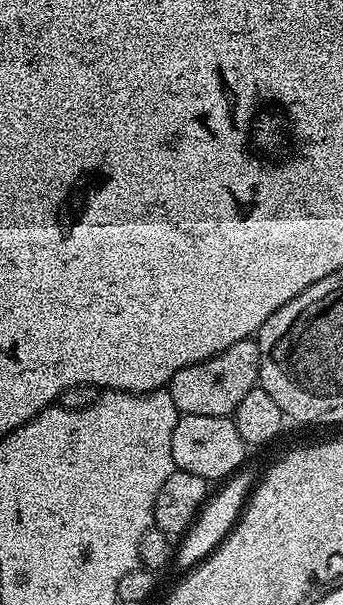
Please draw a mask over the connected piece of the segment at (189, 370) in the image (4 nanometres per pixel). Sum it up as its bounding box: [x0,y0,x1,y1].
[168,338,261,417]

